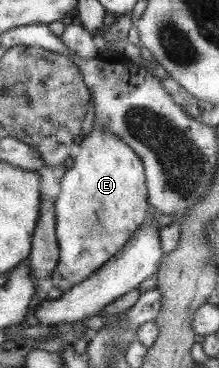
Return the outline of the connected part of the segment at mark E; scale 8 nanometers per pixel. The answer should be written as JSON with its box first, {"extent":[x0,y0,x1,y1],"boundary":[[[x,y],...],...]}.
{"extent":[52,124,145,286],"boundary":[[[93,124],[92,131],[79,144],[79,152],[69,161],[65,173],[59,181],[59,191],[52,200],[53,214],[56,214],[56,241],[59,243],[59,260],[56,268],[59,276],[68,286],[75,285],[92,277],[100,266],[113,256],[140,228],[145,220],[145,178],[141,168],[141,158],[123,140],[111,135],[100,126]]]}

